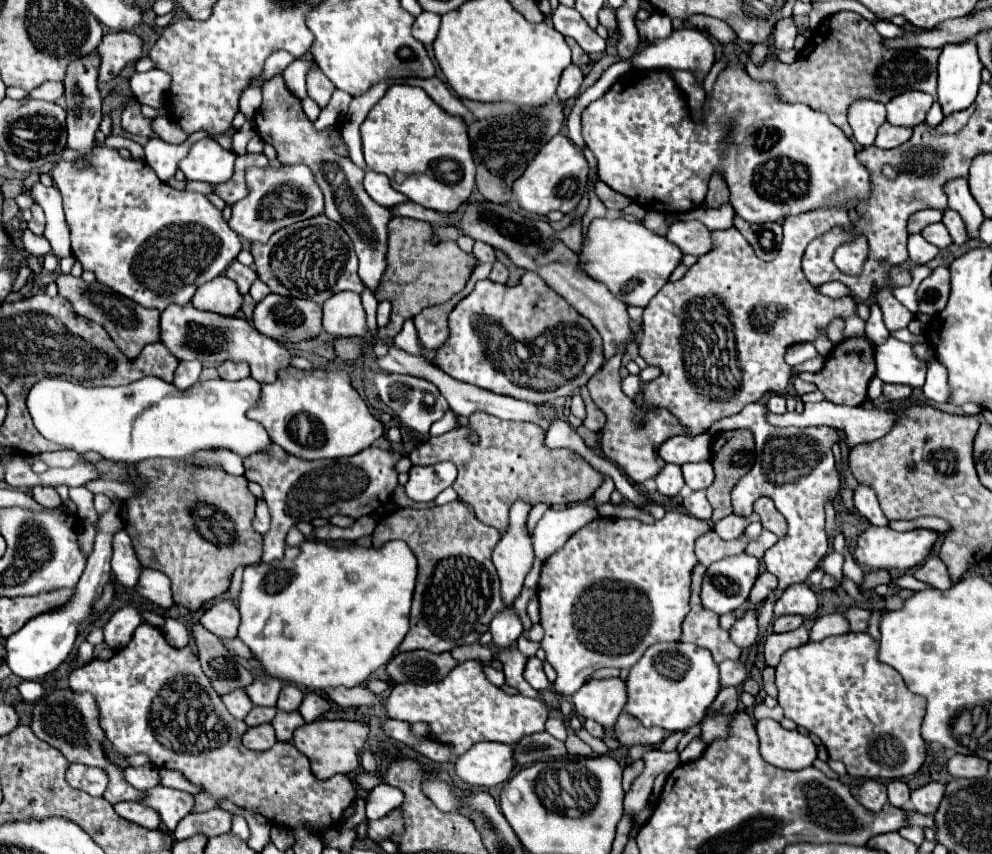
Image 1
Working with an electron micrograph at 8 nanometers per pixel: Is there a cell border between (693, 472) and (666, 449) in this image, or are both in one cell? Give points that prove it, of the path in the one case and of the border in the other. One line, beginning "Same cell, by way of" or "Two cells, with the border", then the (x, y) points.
Two cells, with the border (681, 466), (684, 465), (684, 463), (701, 463), (706, 462), (710, 459)

